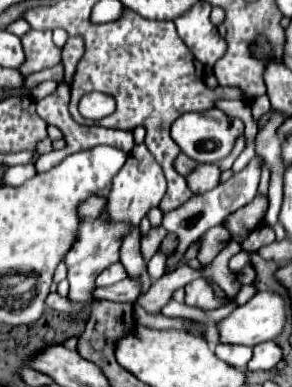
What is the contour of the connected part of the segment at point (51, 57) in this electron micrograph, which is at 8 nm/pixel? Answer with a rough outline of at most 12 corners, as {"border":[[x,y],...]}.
{"border":[[30,30],[22,40],[22,76],[52,68],[62,52],[52,30]]}

